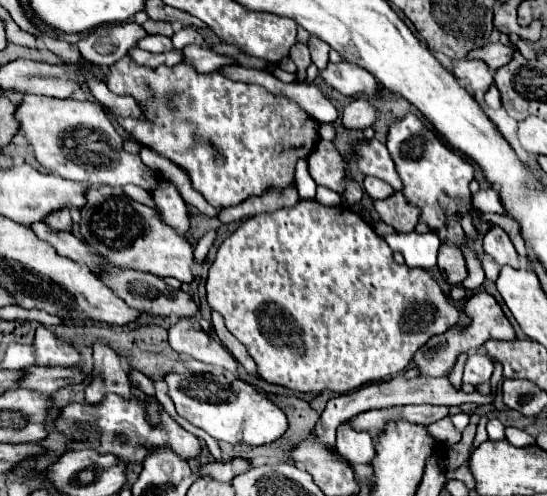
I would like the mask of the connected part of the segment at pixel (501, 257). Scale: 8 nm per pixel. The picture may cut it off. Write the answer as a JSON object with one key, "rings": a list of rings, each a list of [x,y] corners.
{"rings":[[[492,225],[484,237],[484,251],[498,263],[498,265],[512,265],[512,267],[520,267],[518,261],[518,253],[508,237],[508,233],[498,227]]]}

